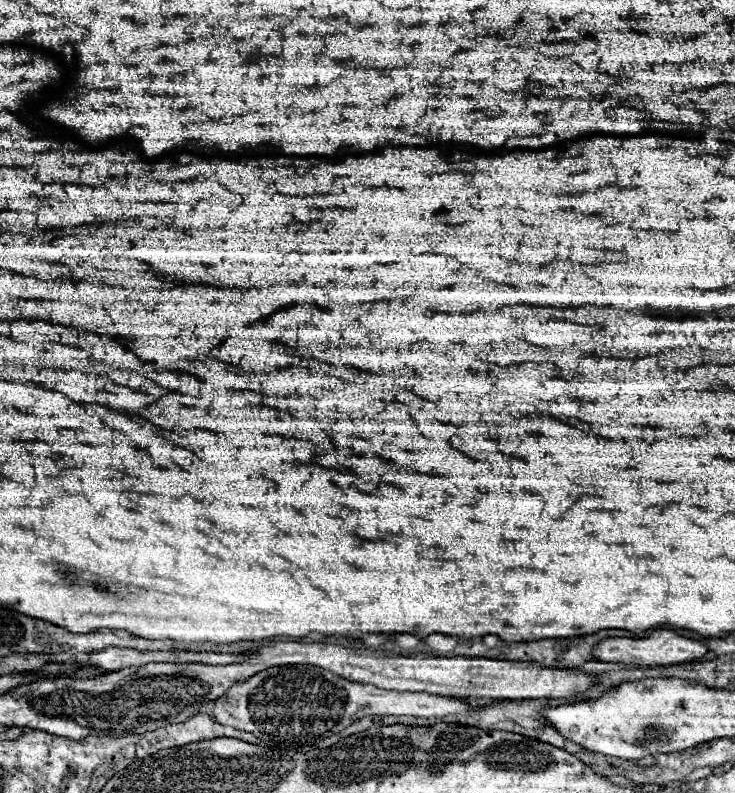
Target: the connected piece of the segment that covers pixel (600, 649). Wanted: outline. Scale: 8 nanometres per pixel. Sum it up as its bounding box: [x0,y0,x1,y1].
[594,628,708,666]

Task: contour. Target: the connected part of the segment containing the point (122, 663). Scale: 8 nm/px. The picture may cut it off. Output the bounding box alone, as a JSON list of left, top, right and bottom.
[88,648,162,672]

